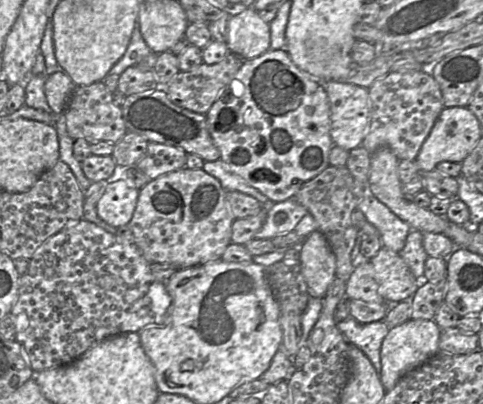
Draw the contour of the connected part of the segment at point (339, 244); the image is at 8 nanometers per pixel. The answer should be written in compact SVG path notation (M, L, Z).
M346 166L326 167L320 174L305 182L295 194L295 200L304 206L317 222L318 230L325 235L336 257L335 277L347 282L354 264L350 258L357 236L351 214L362 198L369 193Z

